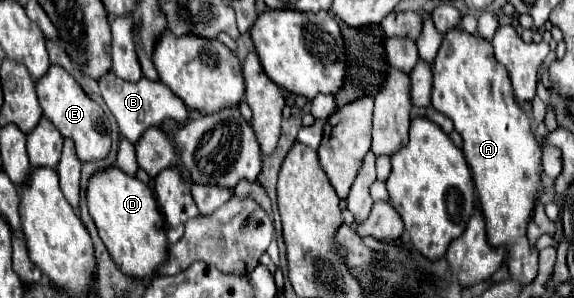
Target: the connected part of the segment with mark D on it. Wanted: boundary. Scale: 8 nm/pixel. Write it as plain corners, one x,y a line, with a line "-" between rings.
110,166
90,176
86,188
86,202
98,234
120,270
134,278
154,276
154,266
160,266
162,258
166,258
168,240
166,224
152,190
138,178
124,174
116,166

